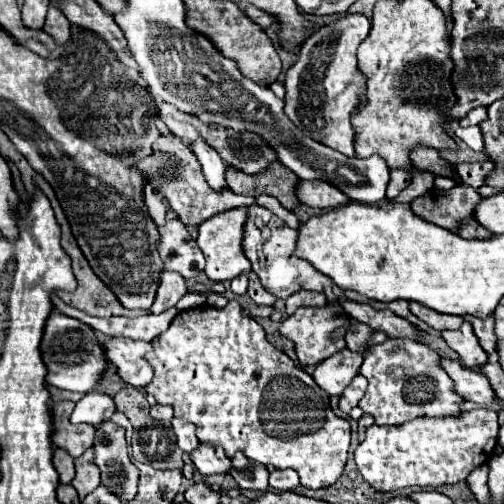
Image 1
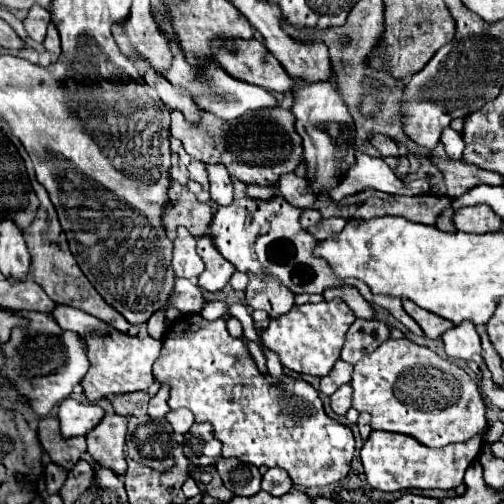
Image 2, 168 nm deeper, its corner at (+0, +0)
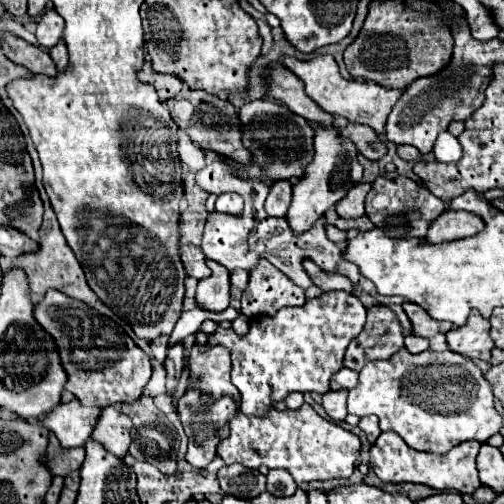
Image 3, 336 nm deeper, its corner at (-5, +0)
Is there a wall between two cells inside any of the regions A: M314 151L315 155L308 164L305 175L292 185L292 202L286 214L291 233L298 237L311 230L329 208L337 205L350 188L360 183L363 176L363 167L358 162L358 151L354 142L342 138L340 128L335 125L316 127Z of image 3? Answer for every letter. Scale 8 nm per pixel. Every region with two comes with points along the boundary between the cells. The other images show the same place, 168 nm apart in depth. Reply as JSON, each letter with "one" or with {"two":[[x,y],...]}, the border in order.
{"A":"one"}

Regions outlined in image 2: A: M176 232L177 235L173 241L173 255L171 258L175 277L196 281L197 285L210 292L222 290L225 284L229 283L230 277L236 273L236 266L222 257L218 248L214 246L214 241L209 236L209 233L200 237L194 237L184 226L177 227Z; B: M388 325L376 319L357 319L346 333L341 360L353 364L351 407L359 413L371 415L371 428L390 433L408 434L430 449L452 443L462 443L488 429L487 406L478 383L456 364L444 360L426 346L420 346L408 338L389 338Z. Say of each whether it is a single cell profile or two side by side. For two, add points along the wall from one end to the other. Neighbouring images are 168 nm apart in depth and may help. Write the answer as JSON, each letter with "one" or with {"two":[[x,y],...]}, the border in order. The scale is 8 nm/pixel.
{"A":{"two":[[197,237],[196,250],[203,262],[204,268],[196,280]]},"B":{"two":[[389,338],[371,351],[353,364]]}}

